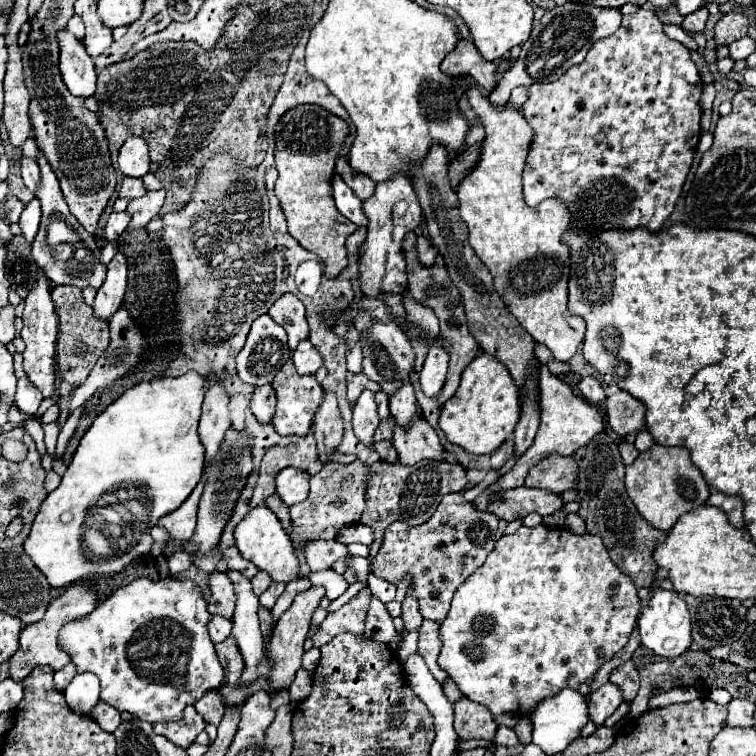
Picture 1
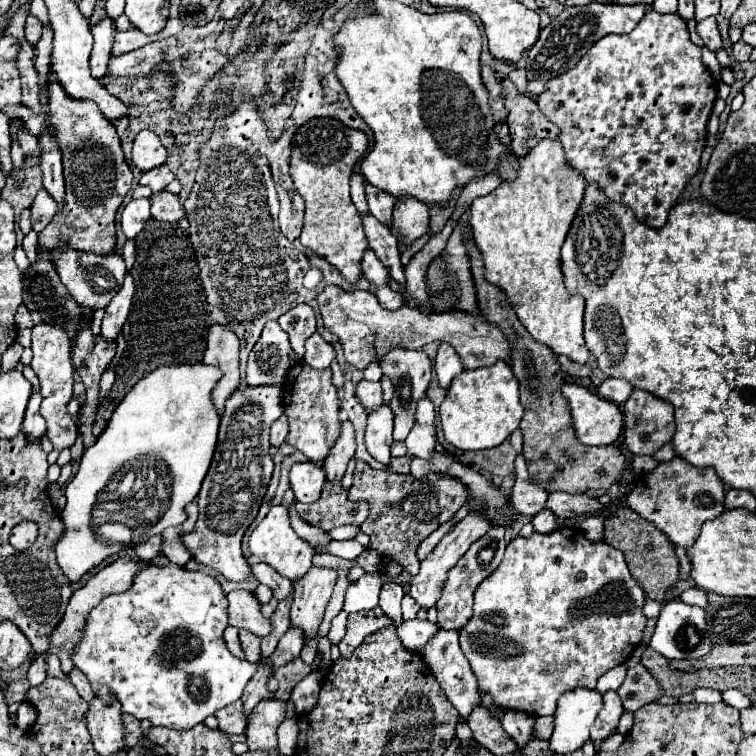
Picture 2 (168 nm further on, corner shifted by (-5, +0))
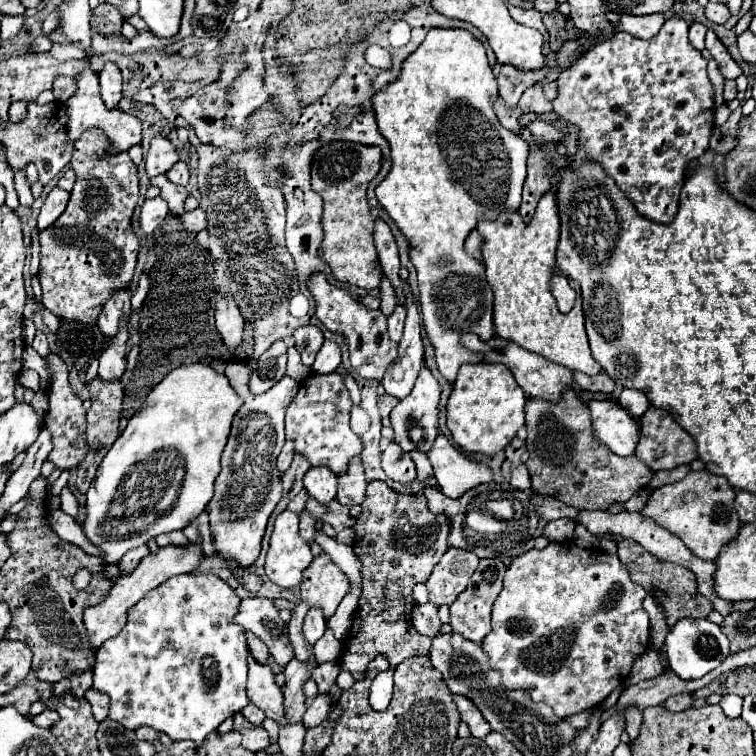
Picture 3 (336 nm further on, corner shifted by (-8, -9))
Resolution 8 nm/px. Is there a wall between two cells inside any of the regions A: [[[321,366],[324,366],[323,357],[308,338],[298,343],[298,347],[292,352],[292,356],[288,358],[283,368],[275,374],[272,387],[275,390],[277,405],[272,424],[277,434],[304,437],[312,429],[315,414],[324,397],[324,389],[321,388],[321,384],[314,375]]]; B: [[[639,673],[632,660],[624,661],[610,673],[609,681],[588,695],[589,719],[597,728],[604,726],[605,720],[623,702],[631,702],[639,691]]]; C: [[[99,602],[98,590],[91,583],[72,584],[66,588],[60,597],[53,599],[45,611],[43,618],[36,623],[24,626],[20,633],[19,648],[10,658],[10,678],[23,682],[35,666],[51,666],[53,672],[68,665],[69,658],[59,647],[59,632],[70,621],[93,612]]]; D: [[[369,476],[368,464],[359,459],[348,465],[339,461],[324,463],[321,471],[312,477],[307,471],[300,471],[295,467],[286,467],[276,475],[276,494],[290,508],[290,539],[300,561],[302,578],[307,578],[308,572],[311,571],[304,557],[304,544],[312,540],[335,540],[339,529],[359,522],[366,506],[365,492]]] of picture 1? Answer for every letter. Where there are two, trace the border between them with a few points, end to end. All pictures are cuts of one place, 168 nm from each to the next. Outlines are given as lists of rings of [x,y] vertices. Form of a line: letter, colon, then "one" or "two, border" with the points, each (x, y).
A: two, border (291, 357), (294, 367), (301, 374), (313, 374)
B: two, border (608, 681), (612, 682), (619, 689), (624, 701)
C: one
D: two, border (310, 476), (309, 490), (306, 497), (289, 507)

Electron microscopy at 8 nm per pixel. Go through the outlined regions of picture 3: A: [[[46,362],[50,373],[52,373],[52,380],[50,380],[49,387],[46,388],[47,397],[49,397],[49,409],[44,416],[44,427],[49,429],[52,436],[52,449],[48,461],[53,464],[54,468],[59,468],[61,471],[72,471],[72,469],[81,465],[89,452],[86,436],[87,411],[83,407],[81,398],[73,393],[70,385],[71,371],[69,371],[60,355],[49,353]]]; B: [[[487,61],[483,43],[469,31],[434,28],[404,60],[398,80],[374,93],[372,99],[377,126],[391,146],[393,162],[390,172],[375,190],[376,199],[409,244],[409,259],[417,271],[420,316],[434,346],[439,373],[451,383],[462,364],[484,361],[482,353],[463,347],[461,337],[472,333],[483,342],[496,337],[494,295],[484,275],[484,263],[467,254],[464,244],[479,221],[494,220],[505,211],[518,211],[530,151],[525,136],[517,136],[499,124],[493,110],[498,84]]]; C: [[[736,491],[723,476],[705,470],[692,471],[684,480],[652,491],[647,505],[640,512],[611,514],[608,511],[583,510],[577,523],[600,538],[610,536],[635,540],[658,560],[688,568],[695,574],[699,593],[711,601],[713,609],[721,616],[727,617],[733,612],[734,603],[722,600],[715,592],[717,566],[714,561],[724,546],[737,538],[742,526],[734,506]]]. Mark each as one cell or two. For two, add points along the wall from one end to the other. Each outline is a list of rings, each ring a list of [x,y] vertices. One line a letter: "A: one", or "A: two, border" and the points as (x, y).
A: one
B: one
C: two, border (639, 513), (651, 517), (674, 533), (695, 554), (713, 561)

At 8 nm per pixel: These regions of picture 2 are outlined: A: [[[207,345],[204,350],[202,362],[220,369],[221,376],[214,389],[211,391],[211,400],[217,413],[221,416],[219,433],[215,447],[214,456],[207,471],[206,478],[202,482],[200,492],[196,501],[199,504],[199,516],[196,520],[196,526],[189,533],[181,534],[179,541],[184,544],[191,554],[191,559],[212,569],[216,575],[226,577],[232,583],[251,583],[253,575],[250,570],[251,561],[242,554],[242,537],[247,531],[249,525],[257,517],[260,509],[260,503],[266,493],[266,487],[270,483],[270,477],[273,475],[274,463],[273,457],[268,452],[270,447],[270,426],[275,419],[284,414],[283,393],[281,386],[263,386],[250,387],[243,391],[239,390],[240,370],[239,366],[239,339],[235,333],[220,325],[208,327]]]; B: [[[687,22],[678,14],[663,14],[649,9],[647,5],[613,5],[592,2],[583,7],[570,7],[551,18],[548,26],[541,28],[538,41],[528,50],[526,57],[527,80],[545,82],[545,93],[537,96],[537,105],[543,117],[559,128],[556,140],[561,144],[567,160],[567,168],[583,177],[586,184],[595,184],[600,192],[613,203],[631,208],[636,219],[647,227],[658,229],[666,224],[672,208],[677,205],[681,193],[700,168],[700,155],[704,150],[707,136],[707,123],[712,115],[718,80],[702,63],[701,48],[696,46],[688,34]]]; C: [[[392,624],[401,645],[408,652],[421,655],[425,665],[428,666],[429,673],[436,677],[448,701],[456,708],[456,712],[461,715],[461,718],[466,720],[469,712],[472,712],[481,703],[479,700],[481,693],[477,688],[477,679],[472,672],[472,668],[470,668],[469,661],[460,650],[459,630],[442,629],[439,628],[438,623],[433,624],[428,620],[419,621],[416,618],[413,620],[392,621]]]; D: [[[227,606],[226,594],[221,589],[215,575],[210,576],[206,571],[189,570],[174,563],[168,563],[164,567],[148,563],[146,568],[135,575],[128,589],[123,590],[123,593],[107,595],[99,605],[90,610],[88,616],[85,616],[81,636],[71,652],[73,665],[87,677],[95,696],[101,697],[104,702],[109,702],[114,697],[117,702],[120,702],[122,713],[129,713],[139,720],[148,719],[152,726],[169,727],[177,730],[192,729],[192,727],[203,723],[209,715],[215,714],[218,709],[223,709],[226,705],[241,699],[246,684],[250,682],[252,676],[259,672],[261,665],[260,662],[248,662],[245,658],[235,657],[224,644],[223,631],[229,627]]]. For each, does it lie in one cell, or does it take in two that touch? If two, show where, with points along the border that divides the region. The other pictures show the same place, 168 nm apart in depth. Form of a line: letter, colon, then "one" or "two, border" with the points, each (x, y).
A: two, border (238, 390), (227, 399), (221, 415)
B: two, border (648, 8), (631, 30), (623, 33), (612, 32), (602, 36), (570, 68), (545, 82)
C: two, border (439, 628), (425, 642), (419, 652)
D: one

